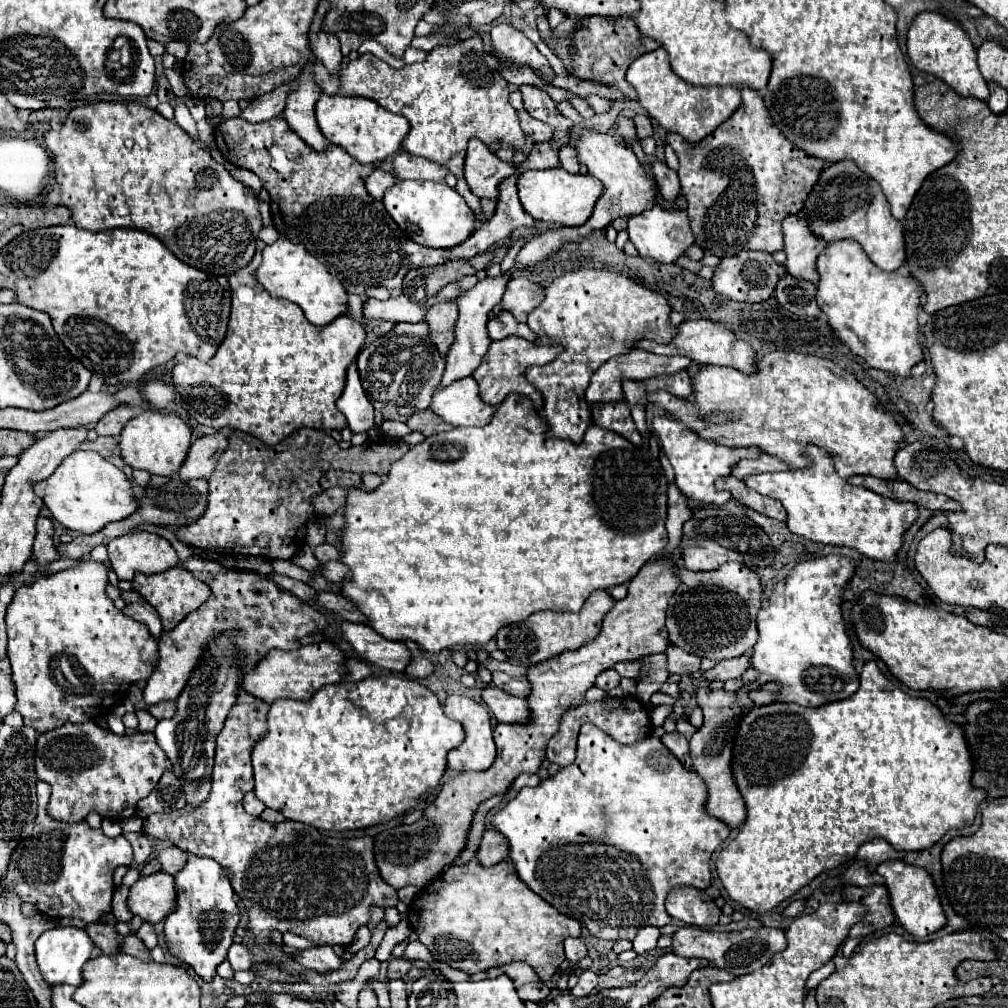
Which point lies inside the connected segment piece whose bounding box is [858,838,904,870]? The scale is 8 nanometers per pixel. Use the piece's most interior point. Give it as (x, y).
(878, 851)

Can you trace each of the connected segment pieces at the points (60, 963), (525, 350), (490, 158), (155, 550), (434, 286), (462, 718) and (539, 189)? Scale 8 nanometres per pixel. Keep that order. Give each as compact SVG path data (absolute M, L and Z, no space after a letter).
M64 926L50 928L48 932L44 932L36 940L38 968L40 968L40 974L46 978L46 982L50 986L54 986L54 984L72 984L72 986L82 984L82 966L90 958L96 958L98 954L100 954L100 948L92 942L92 938L86 934L86 930L74 928L74 926L70 926L70 928L64 928Z
M506 336L506 340L494 340L488 348L488 352L484 354L482 364L478 366L478 370L472 374L476 378L476 382L480 384L480 396L486 404L500 404L510 392L520 392L532 398L536 410L542 410L542 394L538 392L538 388L534 388L528 380L526 380L526 370L530 366L542 366L552 362L558 354L562 352L562 346L556 344L536 344L536 342L528 342L520 336Z
M472 138L468 142L464 178L478 198L498 198L498 184L514 170L512 164L498 160L482 140Z
M132 532L132 534L124 534L120 538L114 538L108 546L108 558L110 558L110 564L114 568L114 572L118 574L120 580L134 580L136 572L140 574L160 574L172 566L178 566L178 554L176 550L172 548L172 544L158 536L158 534L150 534L150 532Z
M478 254L470 260L458 260L432 268L410 270L404 278L404 294L410 296L414 302L424 302L436 296L446 284L458 282L464 276L472 276L478 270L486 270L492 258L494 258L492 254Z
M452 694L446 698L444 702L444 714L456 722L460 722L464 726L466 738L464 742L454 748L452 752L448 752L448 768L456 770L456 772L464 772L464 770L488 770L496 758L496 746L492 740L492 726L490 726L490 714L488 708L474 702L468 696L460 696L460 694Z
M564 168L552 170L526 170L518 176L518 194L524 210L542 222L552 222L560 226L582 226L602 196L602 182L594 180L590 174L570 174Z

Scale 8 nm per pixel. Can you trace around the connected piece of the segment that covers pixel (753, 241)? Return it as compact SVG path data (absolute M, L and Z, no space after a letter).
M742 86L742 104L700 144L686 142L678 134L668 134L666 142L674 148L680 168L682 192L688 200L688 218L696 244L718 258L740 250L778 252L784 248L782 220L798 214L810 188L818 182L828 164L798 150L772 124L758 90Z

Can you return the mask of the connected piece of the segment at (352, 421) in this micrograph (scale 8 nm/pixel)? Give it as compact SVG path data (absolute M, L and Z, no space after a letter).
M352 362L348 366L348 376L346 376L346 386L342 396L336 402L338 410L346 416L348 428L358 434L358 432L368 432L374 426L374 408L364 394L360 376L358 376L358 366Z

